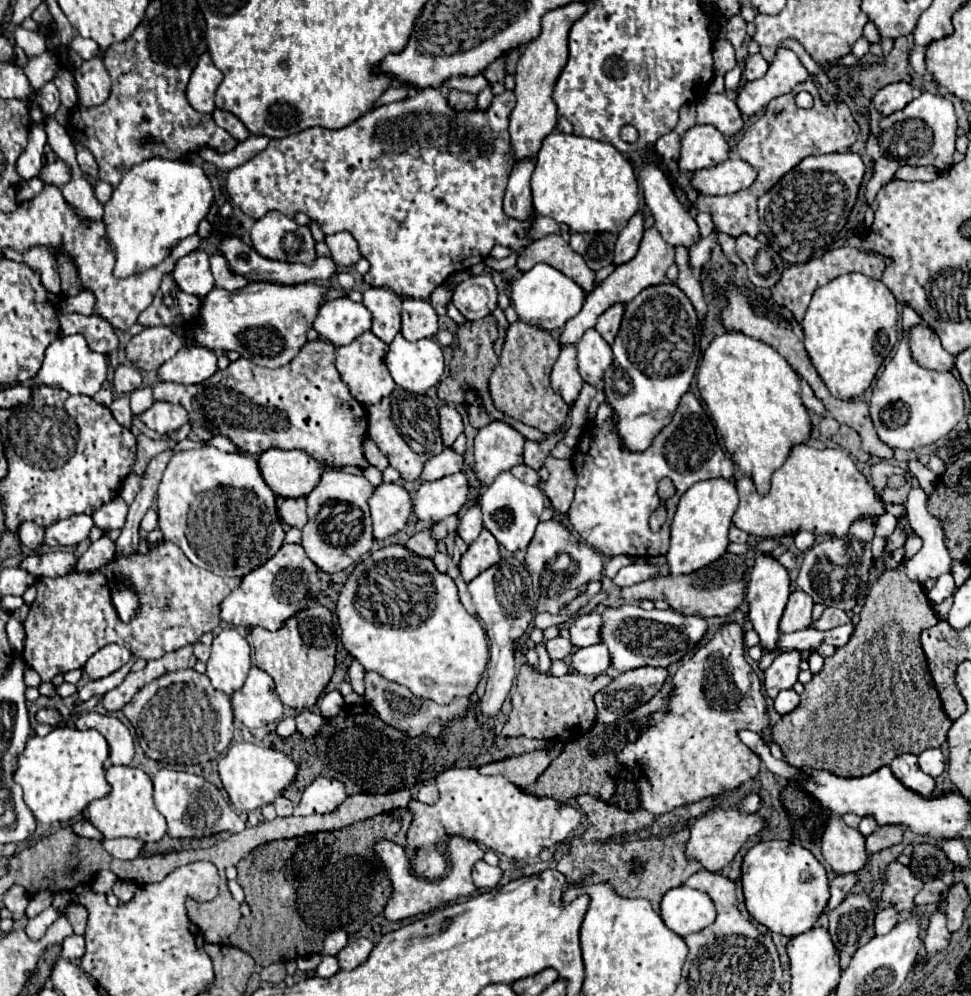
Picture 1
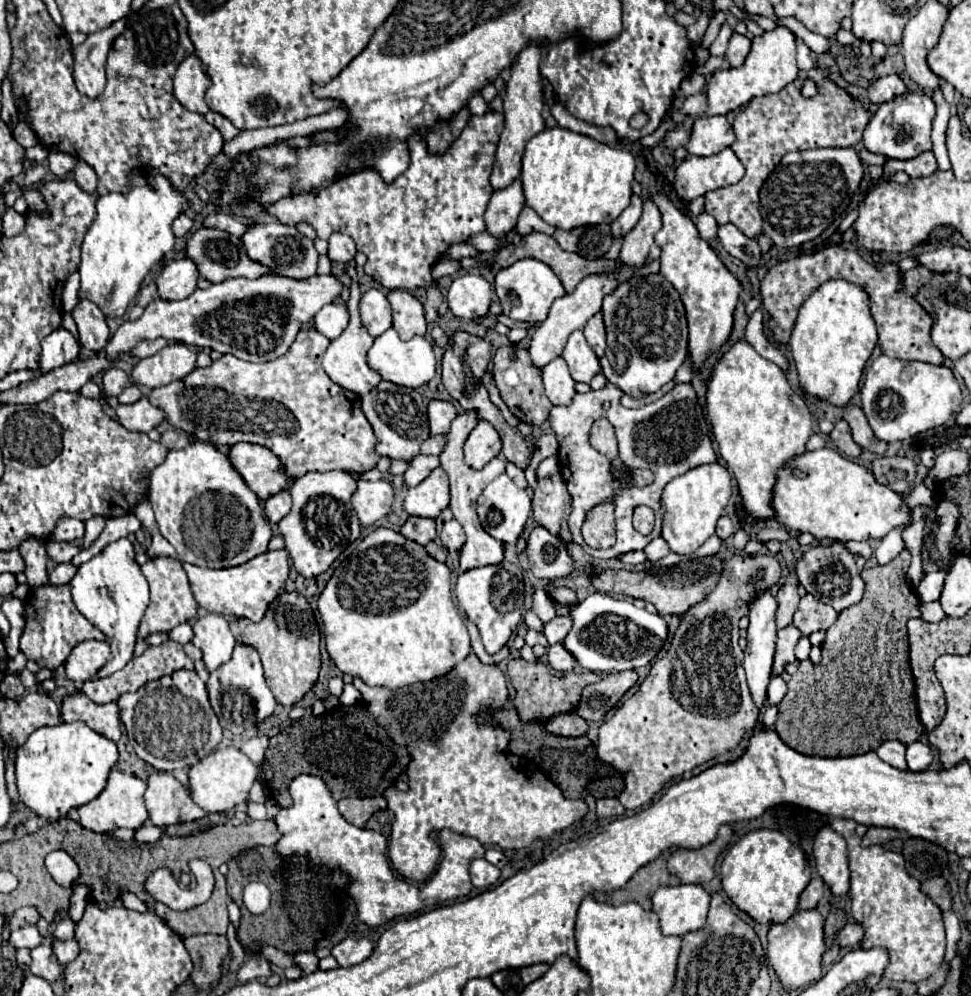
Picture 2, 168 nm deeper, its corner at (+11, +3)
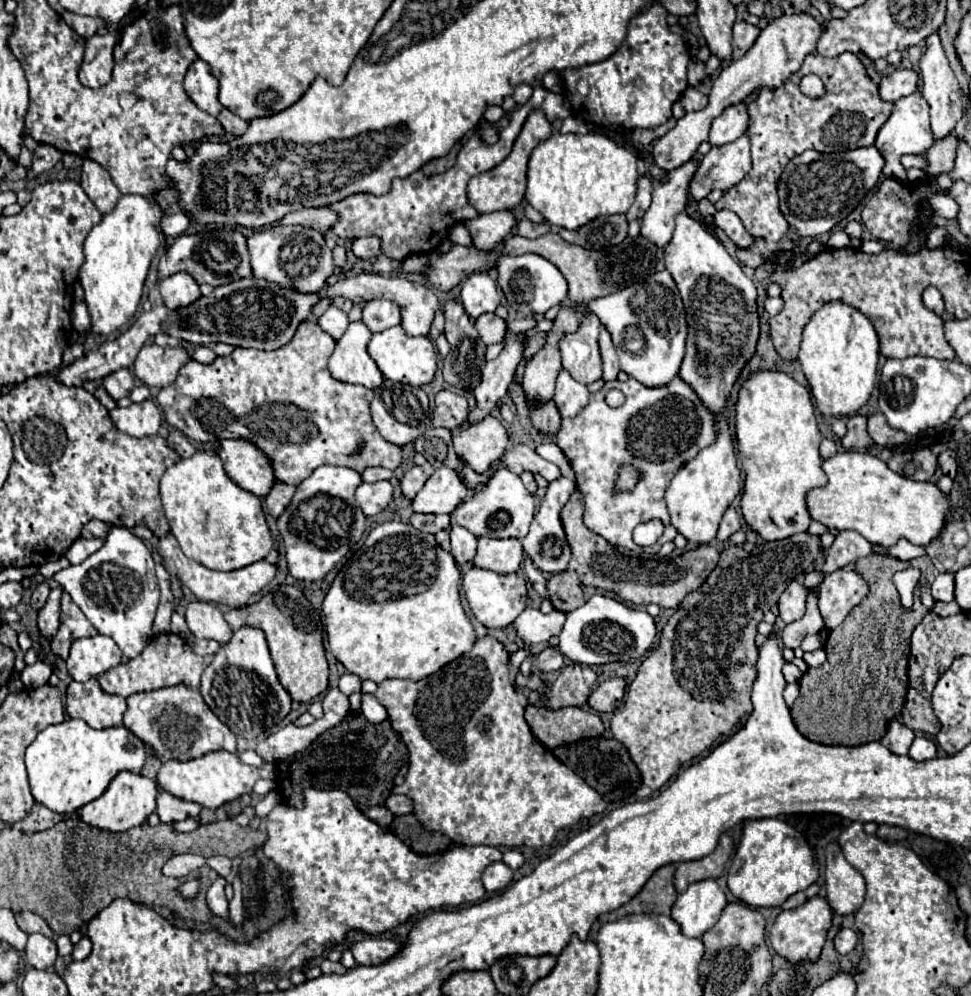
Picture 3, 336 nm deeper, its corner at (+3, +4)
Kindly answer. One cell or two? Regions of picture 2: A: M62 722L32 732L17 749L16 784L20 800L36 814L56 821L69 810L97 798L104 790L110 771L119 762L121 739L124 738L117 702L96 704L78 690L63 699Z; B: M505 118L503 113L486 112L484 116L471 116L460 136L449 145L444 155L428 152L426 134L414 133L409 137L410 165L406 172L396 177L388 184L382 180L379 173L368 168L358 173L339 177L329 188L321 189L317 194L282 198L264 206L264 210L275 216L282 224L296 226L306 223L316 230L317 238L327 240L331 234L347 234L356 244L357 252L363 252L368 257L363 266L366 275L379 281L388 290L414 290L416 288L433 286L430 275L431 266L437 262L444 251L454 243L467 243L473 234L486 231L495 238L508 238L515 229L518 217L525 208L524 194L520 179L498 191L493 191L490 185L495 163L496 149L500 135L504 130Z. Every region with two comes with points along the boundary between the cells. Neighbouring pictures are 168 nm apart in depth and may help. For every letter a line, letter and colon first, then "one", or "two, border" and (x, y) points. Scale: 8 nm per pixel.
A: two, border (62, 721), (83, 721), (95, 731), (119, 744)
B: two, border (493, 191), (482, 216), (485, 230)

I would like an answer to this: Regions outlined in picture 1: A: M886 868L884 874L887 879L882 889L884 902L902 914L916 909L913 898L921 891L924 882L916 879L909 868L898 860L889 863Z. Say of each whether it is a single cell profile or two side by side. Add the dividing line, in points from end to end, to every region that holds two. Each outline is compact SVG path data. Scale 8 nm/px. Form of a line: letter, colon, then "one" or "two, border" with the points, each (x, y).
A: one

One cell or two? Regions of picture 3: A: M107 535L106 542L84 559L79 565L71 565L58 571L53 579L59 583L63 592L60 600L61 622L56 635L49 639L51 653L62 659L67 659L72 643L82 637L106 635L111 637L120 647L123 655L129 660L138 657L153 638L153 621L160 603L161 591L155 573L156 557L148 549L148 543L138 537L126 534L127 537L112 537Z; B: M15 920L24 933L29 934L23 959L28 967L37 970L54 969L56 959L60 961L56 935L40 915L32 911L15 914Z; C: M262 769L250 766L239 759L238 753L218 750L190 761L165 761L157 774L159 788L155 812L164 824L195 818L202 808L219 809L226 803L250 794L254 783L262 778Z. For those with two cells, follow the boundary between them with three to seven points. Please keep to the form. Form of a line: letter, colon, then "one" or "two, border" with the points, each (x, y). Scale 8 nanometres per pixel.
A: two, border (63, 590), (67, 592), (71, 600), (81, 610), (98, 634)
B: two, border (29, 934), (39, 932), (55, 939)
C: two, border (159, 790), (163, 788), (181, 798), (197, 802), (203, 807)

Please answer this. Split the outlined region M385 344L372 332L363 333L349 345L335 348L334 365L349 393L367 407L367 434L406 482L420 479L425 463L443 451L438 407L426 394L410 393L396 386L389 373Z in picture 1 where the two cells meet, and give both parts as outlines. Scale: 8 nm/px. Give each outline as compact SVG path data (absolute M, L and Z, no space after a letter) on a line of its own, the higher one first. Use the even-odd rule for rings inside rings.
M372 332L363 333L356 337L349 345L335 348L334 365L349 393L363 406L375 405L385 397L391 395L396 388L395 381L389 373L385 356L387 356L388 344L385 344Z
M400 387L381 402L367 407L367 434L406 482L420 479L425 463L443 451L438 407L426 394L410 393Z

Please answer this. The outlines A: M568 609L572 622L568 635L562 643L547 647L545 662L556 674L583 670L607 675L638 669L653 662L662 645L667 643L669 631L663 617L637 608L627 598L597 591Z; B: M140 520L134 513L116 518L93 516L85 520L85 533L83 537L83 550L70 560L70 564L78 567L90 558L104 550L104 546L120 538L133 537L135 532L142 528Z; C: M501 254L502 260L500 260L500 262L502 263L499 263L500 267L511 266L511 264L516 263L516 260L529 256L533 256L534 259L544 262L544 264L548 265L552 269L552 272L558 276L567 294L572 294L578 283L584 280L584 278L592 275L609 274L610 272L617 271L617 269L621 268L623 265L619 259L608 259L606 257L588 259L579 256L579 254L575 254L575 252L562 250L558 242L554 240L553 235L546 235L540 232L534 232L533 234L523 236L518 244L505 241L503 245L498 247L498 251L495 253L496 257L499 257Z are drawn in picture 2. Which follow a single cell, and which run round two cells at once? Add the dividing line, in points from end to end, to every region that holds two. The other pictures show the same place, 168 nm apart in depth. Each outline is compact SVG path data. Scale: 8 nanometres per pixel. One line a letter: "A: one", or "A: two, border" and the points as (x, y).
A: two, border (562, 643), (561, 645), (573, 657), (578, 669)
B: two, border (107, 517), (99, 535), (86, 549), (83, 549)
C: one

